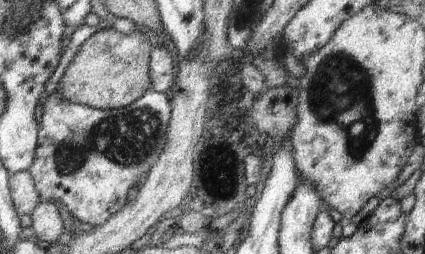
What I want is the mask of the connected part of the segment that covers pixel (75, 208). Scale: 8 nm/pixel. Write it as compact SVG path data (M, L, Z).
M56 90L55 93L50 94L43 104L43 114L39 126L37 146L35 150L34 162L30 166L29 174L34 182L36 191L38 192L41 201L62 202L66 206L66 210L73 219L79 220L83 223L88 223L92 226L104 224L110 216L114 216L116 212L124 207L128 199L128 192L138 184L140 180L146 179L146 174L150 172L150 168L158 162L158 156L162 154L162 148L166 144L166 132L168 122L171 116L170 97L167 94L161 94L155 91L147 91L139 100L133 104L120 109L98 109L94 110L92 107L85 106L81 103L72 103L62 97L62 94Z

